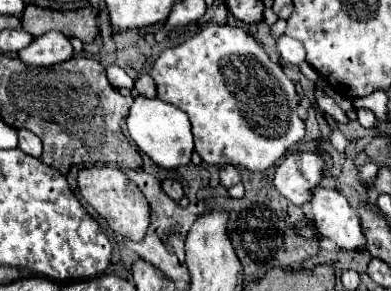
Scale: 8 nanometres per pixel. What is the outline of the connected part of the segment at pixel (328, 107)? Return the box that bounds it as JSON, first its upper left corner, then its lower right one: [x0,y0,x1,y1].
[316,91,350,123]

